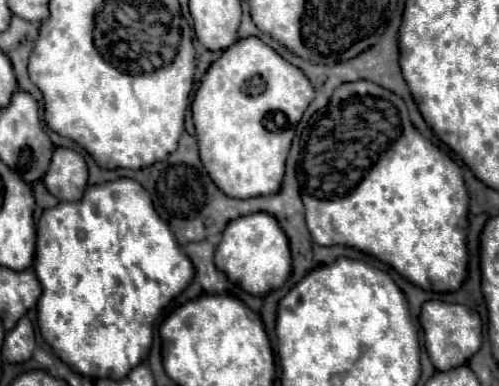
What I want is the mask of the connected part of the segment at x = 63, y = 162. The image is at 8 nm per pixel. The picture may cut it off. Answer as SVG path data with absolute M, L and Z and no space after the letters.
M56 148L44 184L58 200L80 200L88 184L86 160L70 148Z

